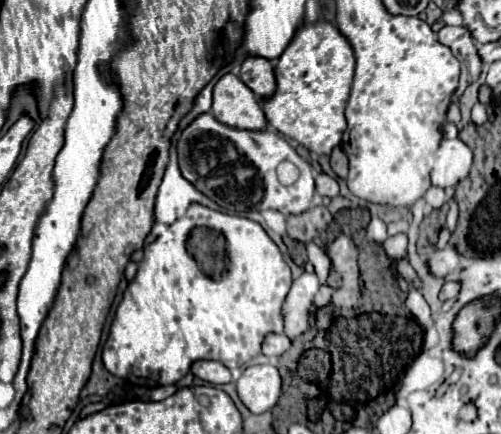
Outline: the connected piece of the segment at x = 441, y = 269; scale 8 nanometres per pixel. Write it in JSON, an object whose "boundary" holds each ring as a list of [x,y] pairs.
{"boundary":[[[448,245],[448,247],[442,249],[442,251],[436,251],[434,257],[430,259],[432,271],[434,271],[436,275],[440,275],[440,277],[446,277],[448,273],[452,273],[452,271],[458,267],[458,263],[460,263],[460,253],[458,253],[456,247],[452,247],[452,245]]]}

